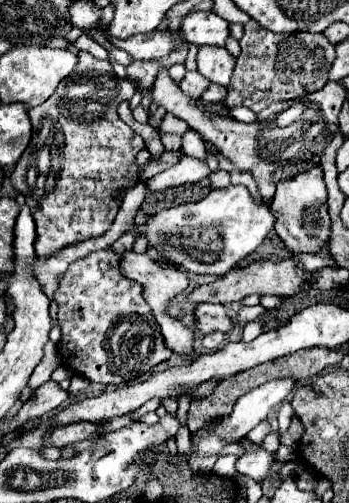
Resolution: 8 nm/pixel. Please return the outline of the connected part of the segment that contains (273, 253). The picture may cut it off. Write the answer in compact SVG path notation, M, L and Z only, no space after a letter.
M269 232L267 238L263 240L263 244L249 256L245 258L245 262L255 262L255 260L271 260L271 262L279 262L279 260L287 260L293 254L287 250L285 242L275 234Z

